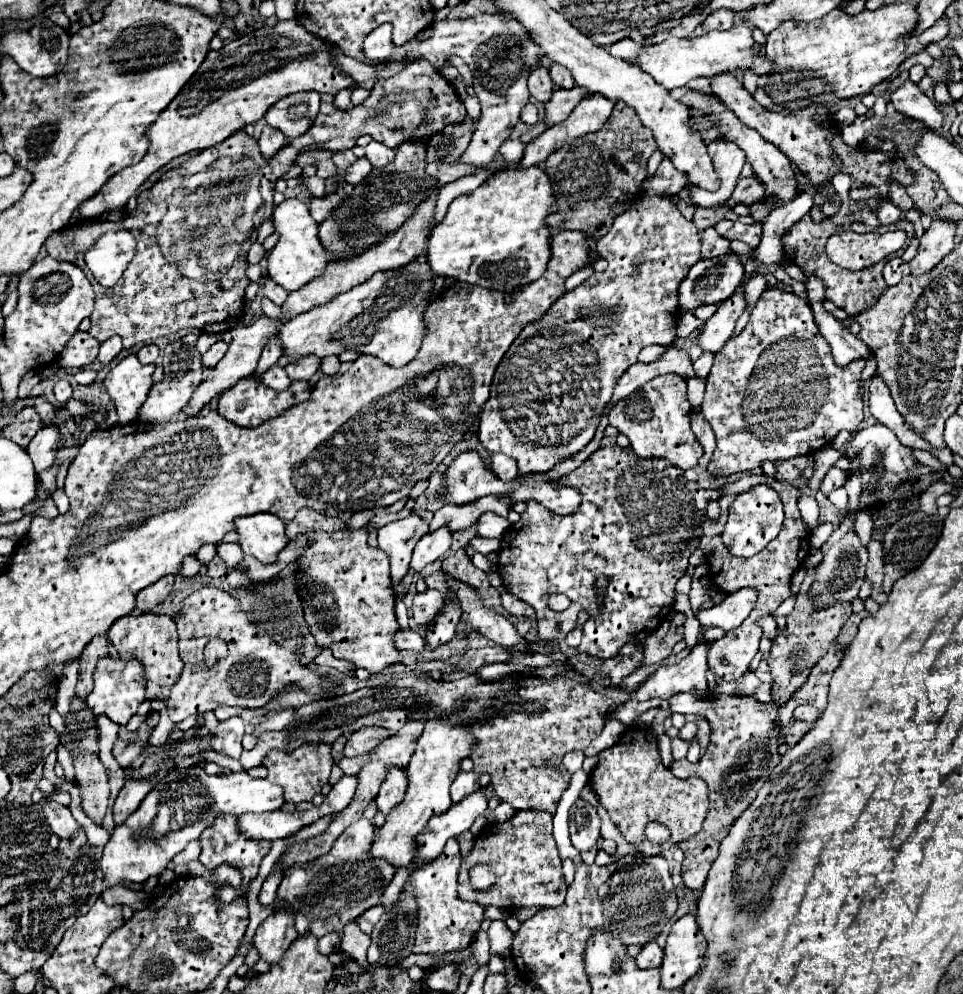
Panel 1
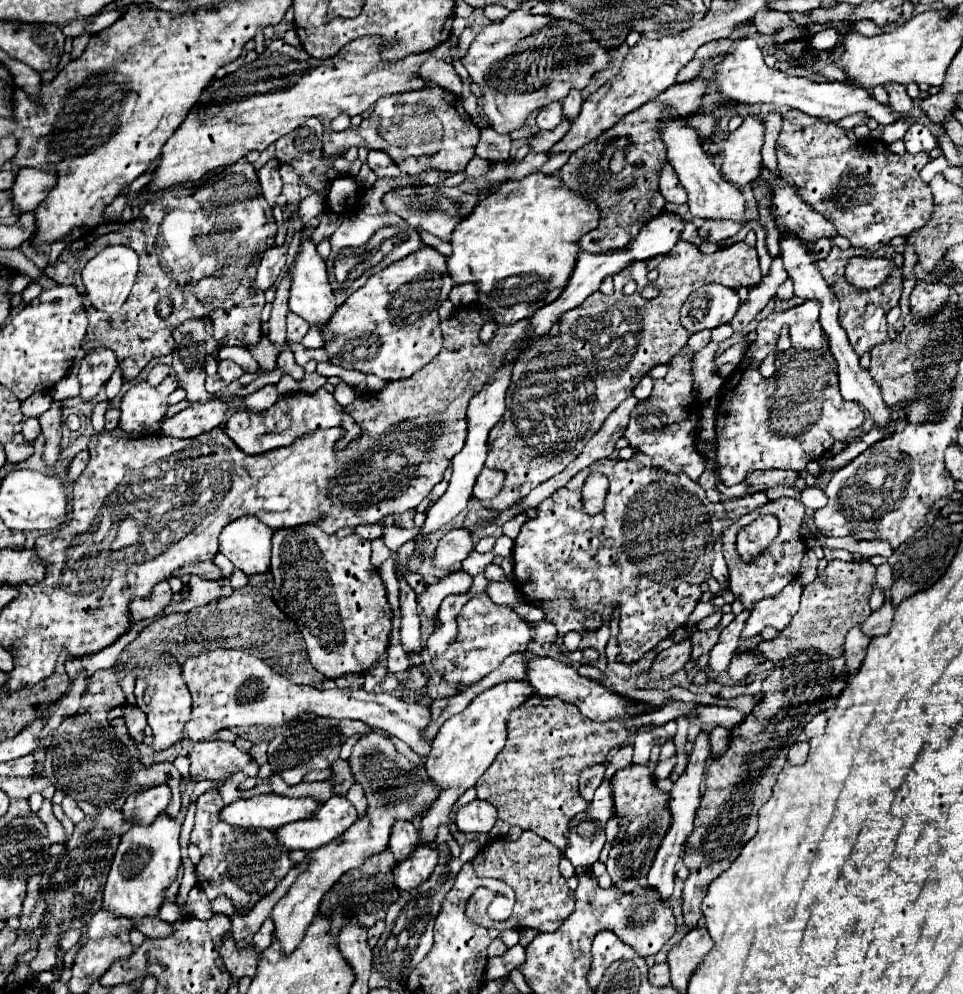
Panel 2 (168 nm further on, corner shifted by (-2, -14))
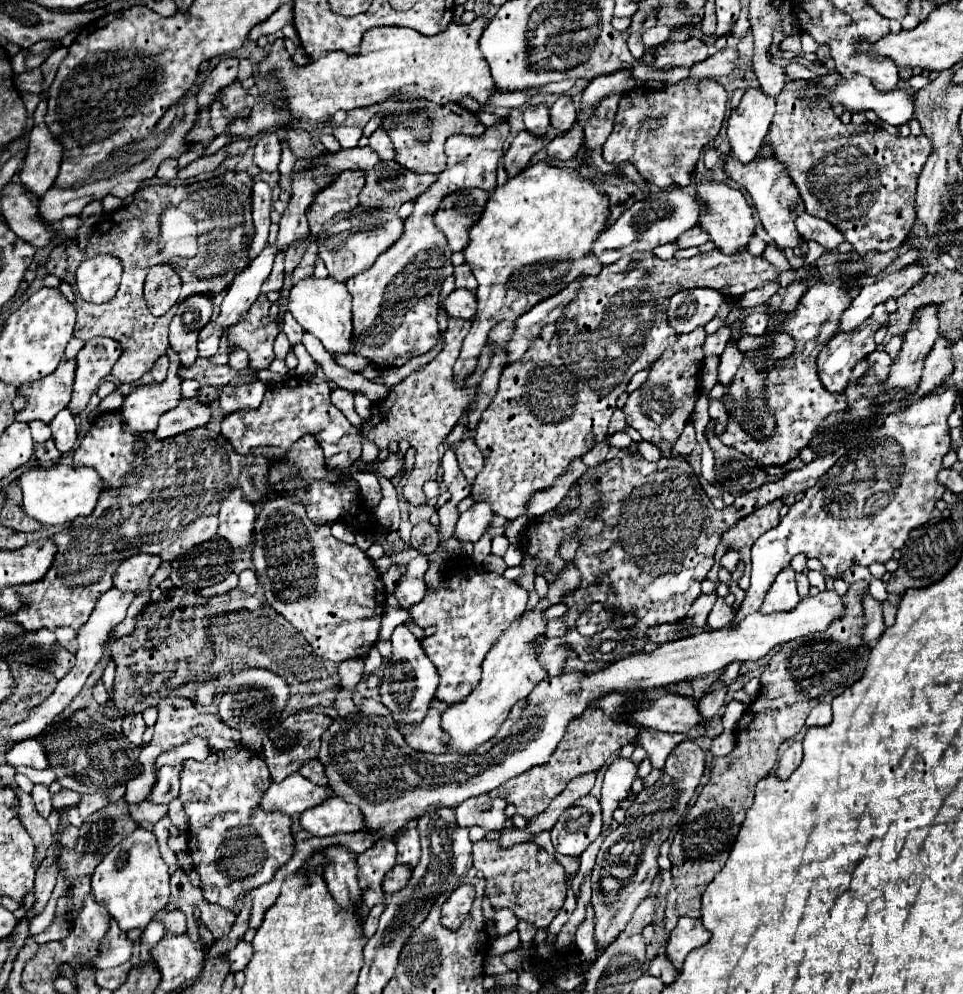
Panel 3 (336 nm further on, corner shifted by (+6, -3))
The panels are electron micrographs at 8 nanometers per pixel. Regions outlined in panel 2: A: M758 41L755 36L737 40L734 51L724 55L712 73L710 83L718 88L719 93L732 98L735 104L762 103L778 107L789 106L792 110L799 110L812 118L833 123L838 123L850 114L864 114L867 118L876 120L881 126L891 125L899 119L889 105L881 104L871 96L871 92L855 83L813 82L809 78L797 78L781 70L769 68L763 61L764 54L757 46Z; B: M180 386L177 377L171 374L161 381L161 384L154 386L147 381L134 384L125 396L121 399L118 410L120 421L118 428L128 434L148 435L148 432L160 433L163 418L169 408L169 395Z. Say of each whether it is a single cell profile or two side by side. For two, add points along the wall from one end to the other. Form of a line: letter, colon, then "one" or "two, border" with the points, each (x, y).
A: one
B: one

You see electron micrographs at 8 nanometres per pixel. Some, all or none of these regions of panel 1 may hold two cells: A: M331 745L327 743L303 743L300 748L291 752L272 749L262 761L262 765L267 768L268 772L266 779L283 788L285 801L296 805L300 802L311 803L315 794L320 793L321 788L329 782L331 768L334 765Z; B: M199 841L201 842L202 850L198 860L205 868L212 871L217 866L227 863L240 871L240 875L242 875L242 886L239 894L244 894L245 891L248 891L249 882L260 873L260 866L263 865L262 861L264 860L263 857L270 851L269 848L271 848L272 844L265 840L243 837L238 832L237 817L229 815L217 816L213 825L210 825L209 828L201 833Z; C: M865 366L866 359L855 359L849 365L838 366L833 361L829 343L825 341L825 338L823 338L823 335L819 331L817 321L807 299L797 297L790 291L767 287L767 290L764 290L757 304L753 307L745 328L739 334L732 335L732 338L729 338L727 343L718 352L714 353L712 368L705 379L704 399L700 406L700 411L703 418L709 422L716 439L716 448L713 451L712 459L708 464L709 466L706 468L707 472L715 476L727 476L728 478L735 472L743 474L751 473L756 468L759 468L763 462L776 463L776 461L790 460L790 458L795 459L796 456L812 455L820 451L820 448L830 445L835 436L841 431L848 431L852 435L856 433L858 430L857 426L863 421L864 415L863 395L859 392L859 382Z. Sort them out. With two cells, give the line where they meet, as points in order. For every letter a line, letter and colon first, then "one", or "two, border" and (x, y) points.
A: one
B: one
C: one

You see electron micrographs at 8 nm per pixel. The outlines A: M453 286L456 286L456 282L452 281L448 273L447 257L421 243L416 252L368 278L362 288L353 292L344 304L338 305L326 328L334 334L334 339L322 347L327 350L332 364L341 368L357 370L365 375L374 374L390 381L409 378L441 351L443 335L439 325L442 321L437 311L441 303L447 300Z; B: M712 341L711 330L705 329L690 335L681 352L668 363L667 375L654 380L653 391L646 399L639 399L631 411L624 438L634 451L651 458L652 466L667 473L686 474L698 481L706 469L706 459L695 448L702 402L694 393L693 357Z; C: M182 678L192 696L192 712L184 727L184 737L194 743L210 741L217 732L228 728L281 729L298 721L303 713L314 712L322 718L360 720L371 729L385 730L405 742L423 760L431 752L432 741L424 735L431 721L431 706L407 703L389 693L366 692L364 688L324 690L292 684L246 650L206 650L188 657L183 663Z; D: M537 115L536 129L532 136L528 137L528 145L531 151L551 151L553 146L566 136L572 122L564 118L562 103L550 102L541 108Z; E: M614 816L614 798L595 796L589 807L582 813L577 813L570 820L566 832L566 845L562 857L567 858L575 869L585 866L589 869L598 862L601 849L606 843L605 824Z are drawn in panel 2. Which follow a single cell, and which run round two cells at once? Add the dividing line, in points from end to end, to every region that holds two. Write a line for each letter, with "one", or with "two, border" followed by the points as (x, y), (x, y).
A: one
B: one
C: one
D: two, border (563, 116), (553, 129), (537, 130)
E: one

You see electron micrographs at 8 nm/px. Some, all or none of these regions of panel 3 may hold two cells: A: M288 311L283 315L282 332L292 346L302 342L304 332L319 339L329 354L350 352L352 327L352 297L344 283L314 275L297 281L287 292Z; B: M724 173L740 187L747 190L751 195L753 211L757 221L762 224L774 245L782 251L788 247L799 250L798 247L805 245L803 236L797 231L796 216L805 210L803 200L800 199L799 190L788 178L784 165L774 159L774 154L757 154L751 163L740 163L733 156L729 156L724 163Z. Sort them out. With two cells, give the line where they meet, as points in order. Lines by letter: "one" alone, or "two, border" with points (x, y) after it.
A: two, border (288, 311), (296, 321), (304, 331)
B: one

